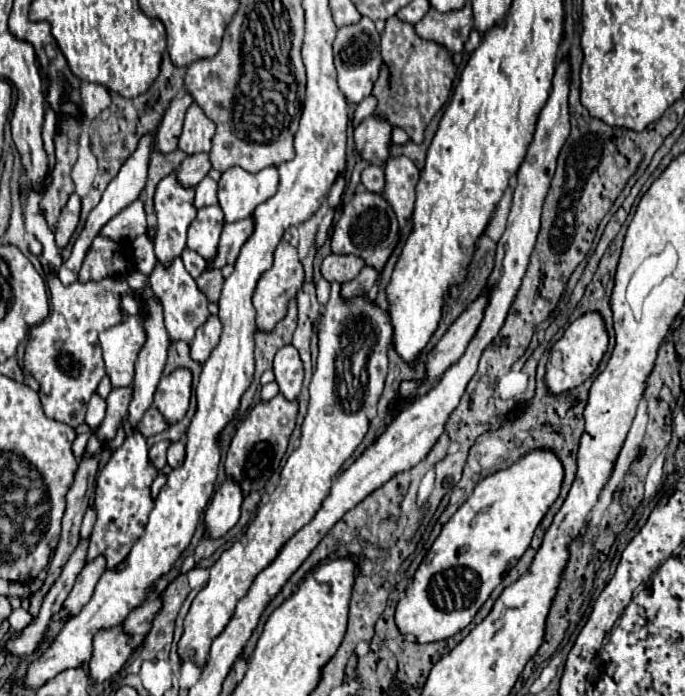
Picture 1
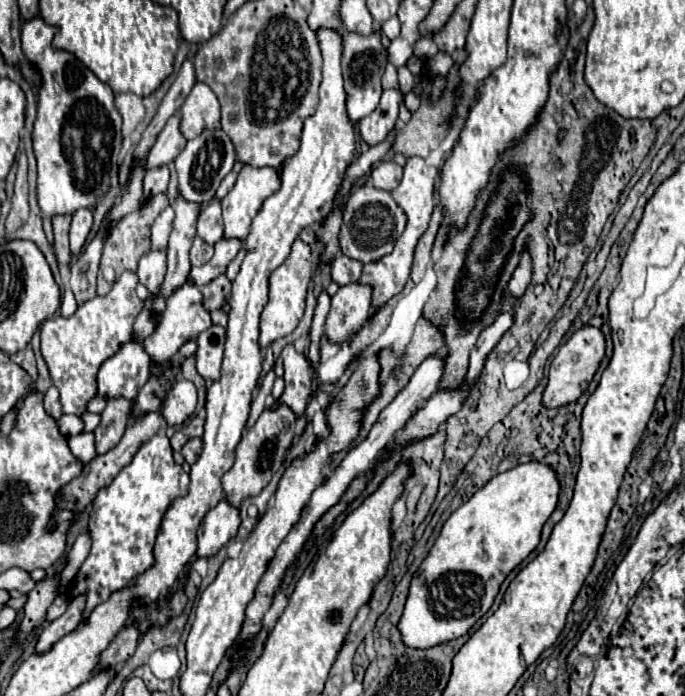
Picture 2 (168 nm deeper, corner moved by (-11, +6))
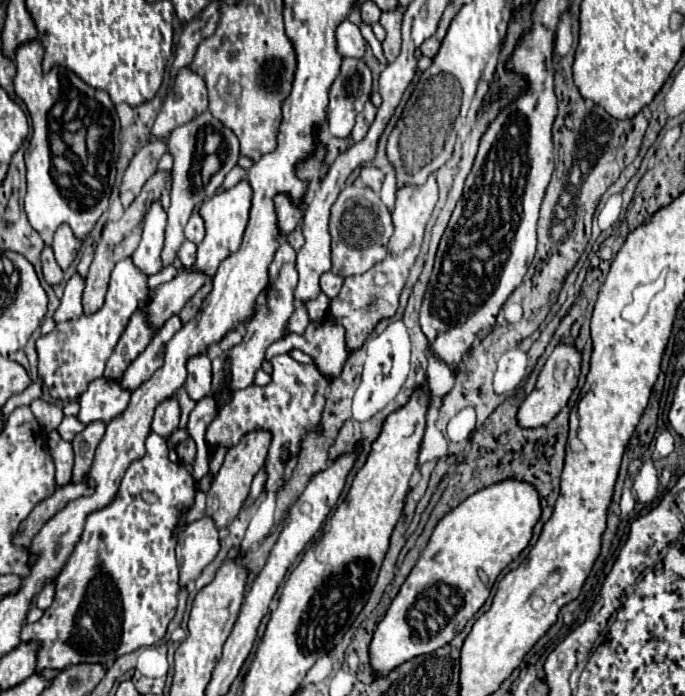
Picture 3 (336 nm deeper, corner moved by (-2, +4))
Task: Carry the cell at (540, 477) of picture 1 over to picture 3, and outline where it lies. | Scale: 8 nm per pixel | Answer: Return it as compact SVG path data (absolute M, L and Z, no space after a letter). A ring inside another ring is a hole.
M504 480L492 484L488 488L478 490L462 504L458 504L452 512L448 512L438 526L434 528L426 548L422 550L416 566L410 576L402 584L400 592L392 600L384 620L380 620L374 638L370 642L370 666L376 676L386 676L400 664L430 654L440 646L448 644L466 622L482 608L488 600L490 590L498 578L498 574L520 556L520 552L528 546L532 538L532 528L540 518L540 498L532 484L520 480Z

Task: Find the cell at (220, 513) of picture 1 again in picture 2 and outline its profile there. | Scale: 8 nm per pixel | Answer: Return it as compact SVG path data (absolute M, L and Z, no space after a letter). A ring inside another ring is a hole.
M223 498L201 520L197 556L213 556L221 546L225 546L231 538L237 536L239 526L241 526L239 508L235 508L233 504L229 504L227 498Z

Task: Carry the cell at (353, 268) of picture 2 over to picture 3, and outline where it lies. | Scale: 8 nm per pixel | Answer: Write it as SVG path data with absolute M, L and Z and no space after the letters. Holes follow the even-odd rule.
M326 272L326 274L322 274L322 278L320 278L320 288L322 288L322 292L328 296L328 298L336 298L338 296L338 292L340 292L340 288L342 288L342 278L338 278L336 274L332 274L332 272Z

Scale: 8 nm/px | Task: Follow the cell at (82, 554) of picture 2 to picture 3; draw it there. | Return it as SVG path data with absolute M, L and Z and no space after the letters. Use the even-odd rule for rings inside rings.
M54 582L48 584L48 586L38 594L38 598L36 598L36 606L38 606L40 610L46 610L46 608L52 604L52 598L54 598Z

